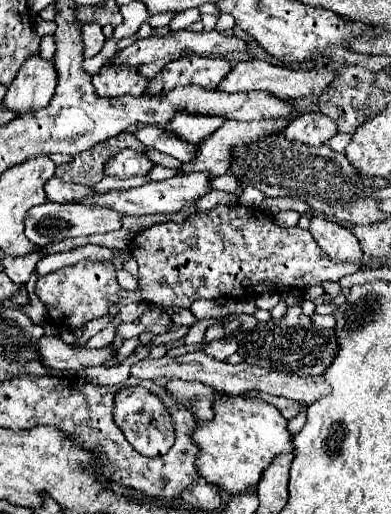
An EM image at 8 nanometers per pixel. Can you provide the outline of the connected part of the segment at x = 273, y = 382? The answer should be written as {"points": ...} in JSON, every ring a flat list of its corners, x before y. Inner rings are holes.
{"points":[[197,350,185,356,165,356,165,358,145,358,141,362,137,362,131,366,129,376,139,378,139,380,155,380,155,378,179,378,179,380,187,380,187,382,201,382,205,386,215,388,217,392,227,392,233,396,241,396,249,390,259,390,259,392,267,392,267,394,275,394,275,396,283,396,283,398,291,398,297,402,317,402,319,398,325,398,327,394,331,394,331,386,325,382,323,376,297,376,297,374,283,374,277,370,267,370,261,366,251,366,251,364,227,364,227,362,219,362,211,356,207,356,205,352]]}

